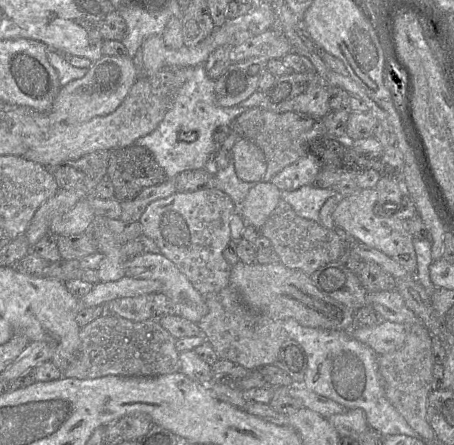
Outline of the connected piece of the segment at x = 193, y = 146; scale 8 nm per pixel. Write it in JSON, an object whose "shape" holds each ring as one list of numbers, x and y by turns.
{"shape":[[204,65,193,67,191,77,176,92,173,104,159,126,136,140,134,145,150,150,168,179,187,170,205,168,211,154,217,151,215,130,220,126,230,126,236,117,250,107,259,107,262,99,263,92,257,90,237,106,221,107,215,97,215,81,207,75]]}

